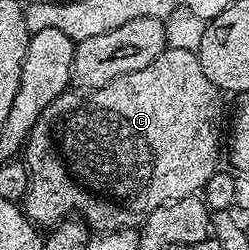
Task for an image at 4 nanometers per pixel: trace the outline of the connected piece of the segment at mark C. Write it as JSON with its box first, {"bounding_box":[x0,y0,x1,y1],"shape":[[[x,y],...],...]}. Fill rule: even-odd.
{"bounding_box":[22,47,225,233],"shape":[[[168,47],[158,58],[150,61],[150,65],[134,69],[134,73],[122,73],[122,77],[114,77],[114,81],[110,81],[110,85],[102,85],[102,89],[83,93],[76,89],[65,91],[54,101],[50,101],[46,109],[42,109],[42,117],[34,121],[34,129],[30,129],[27,139],[24,140],[22,162],[28,168],[28,191],[22,200],[24,214],[37,228],[52,229],[73,213],[79,213],[93,232],[107,233],[123,231],[125,228],[139,228],[144,218],[154,213],[154,209],[203,192],[206,181],[210,181],[210,177],[218,169],[216,158],[220,155],[220,126],[224,123],[224,99],[225,96],[212,84],[210,77],[202,73],[199,54],[174,47]]]}

